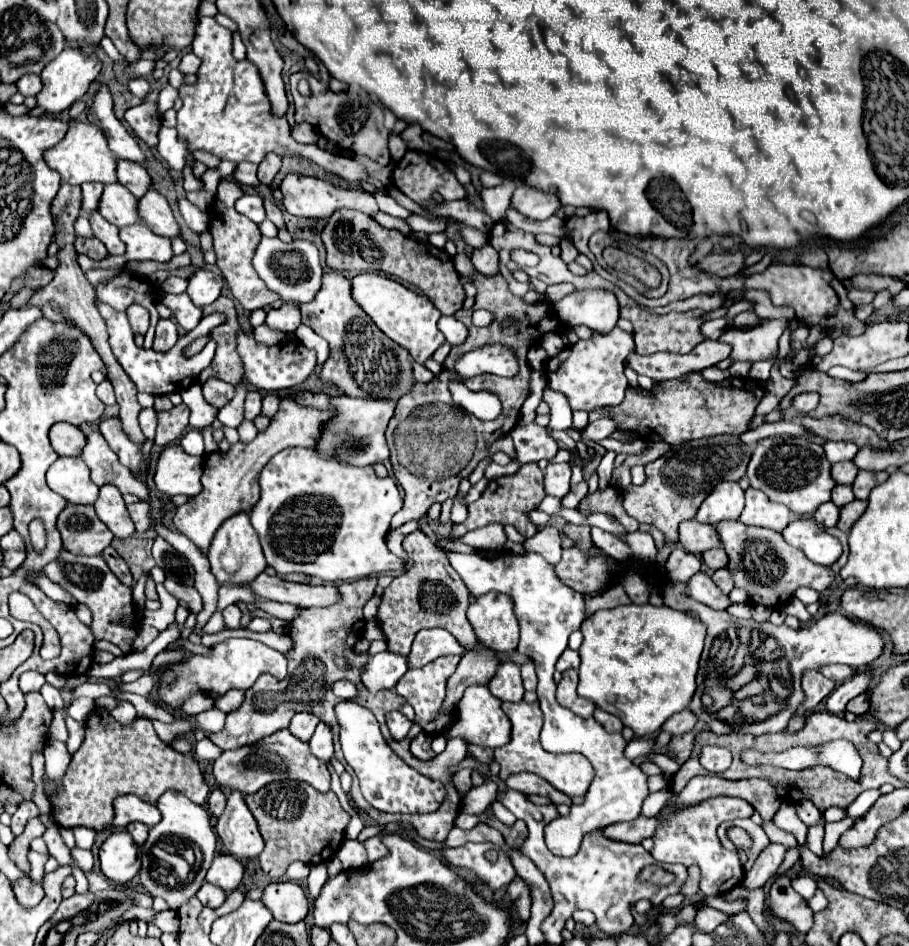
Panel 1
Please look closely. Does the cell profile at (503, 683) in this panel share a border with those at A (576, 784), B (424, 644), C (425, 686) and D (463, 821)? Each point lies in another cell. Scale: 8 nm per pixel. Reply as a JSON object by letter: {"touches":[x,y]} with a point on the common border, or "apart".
{"A":{"touches":[512,702]},"B":"apart","C":"apart","D":"apart"}

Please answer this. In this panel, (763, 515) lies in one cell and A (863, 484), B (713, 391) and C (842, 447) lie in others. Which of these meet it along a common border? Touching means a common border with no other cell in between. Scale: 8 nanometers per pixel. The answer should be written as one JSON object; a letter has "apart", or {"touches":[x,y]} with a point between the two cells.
{"A":"apart","B":"apart","C":"apart"}

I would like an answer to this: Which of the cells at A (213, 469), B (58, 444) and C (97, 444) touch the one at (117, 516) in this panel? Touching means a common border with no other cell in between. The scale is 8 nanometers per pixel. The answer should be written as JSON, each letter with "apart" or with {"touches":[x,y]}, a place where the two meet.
{"A":"apart","B":"apart","C":{"touches":[115,486]}}

